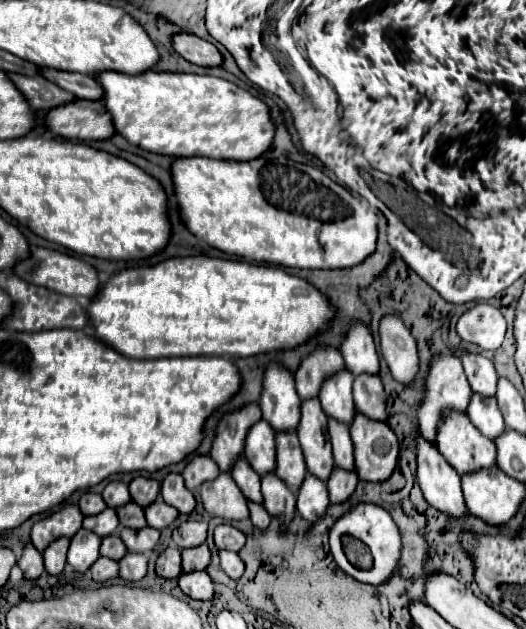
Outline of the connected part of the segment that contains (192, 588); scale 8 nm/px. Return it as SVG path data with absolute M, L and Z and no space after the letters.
M205 570L189 572L189 574L183 572L177 578L177 582L179 582L179 588L195 600L209 600L213 596L213 580Z

